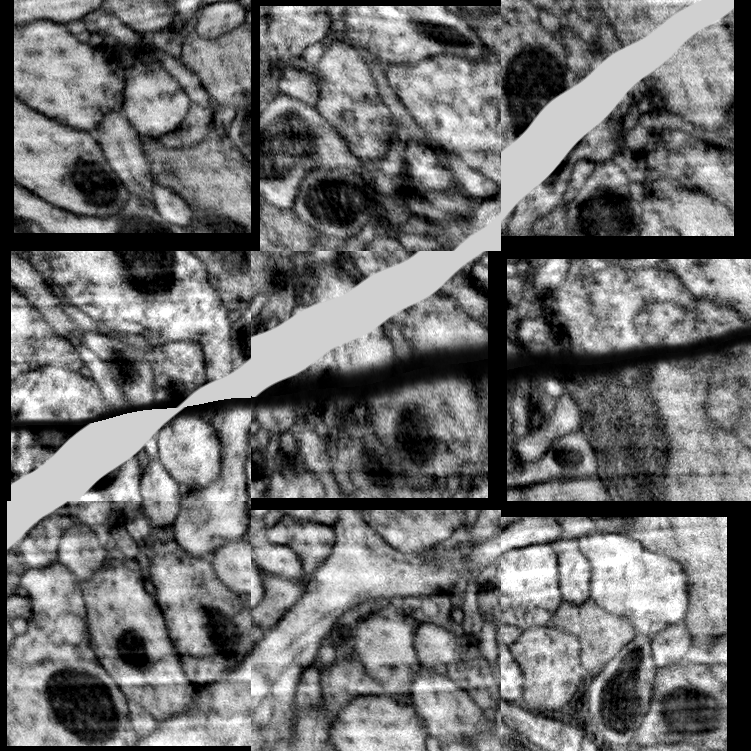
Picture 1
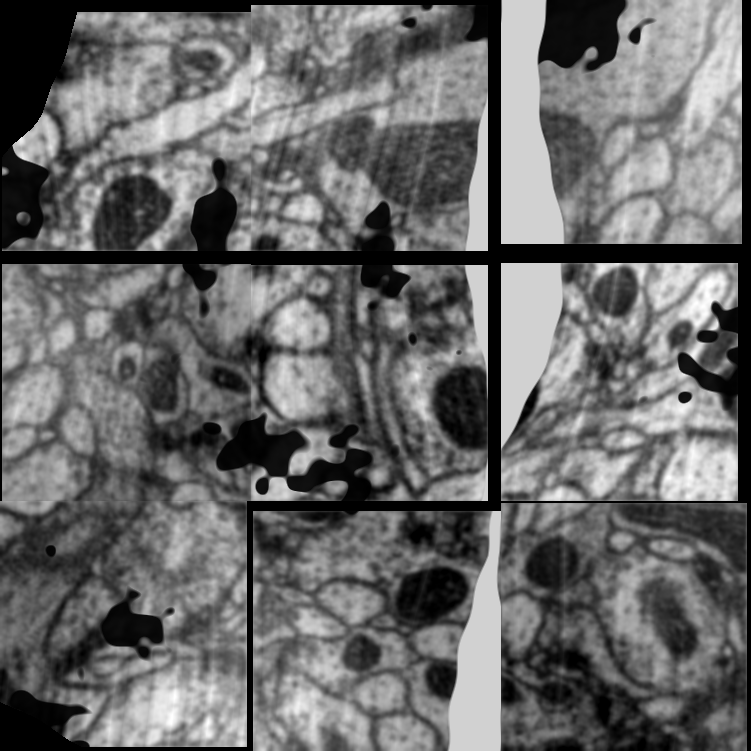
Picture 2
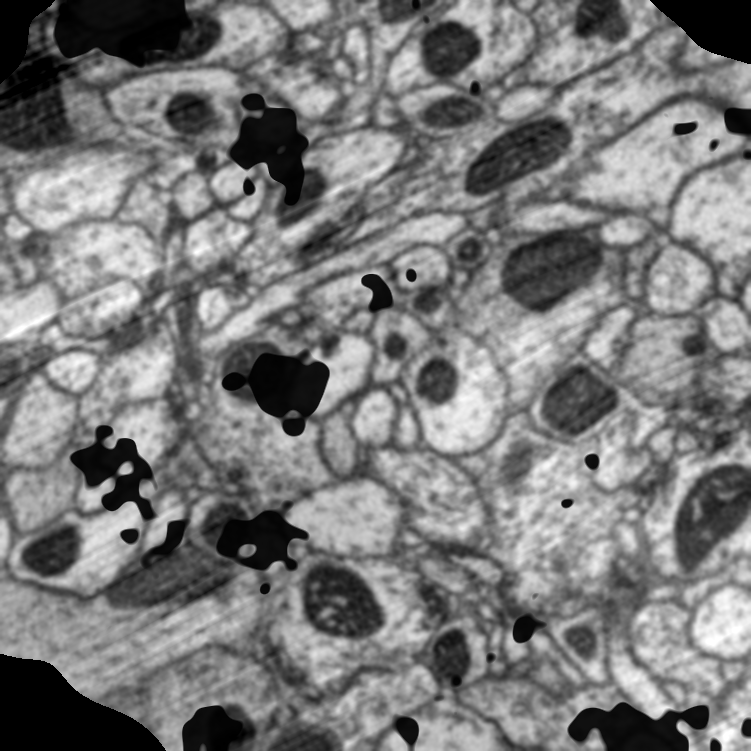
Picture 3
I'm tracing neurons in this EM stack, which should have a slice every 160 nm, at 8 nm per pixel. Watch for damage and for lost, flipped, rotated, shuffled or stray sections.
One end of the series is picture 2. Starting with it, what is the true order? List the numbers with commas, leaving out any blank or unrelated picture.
2, 1, 3

